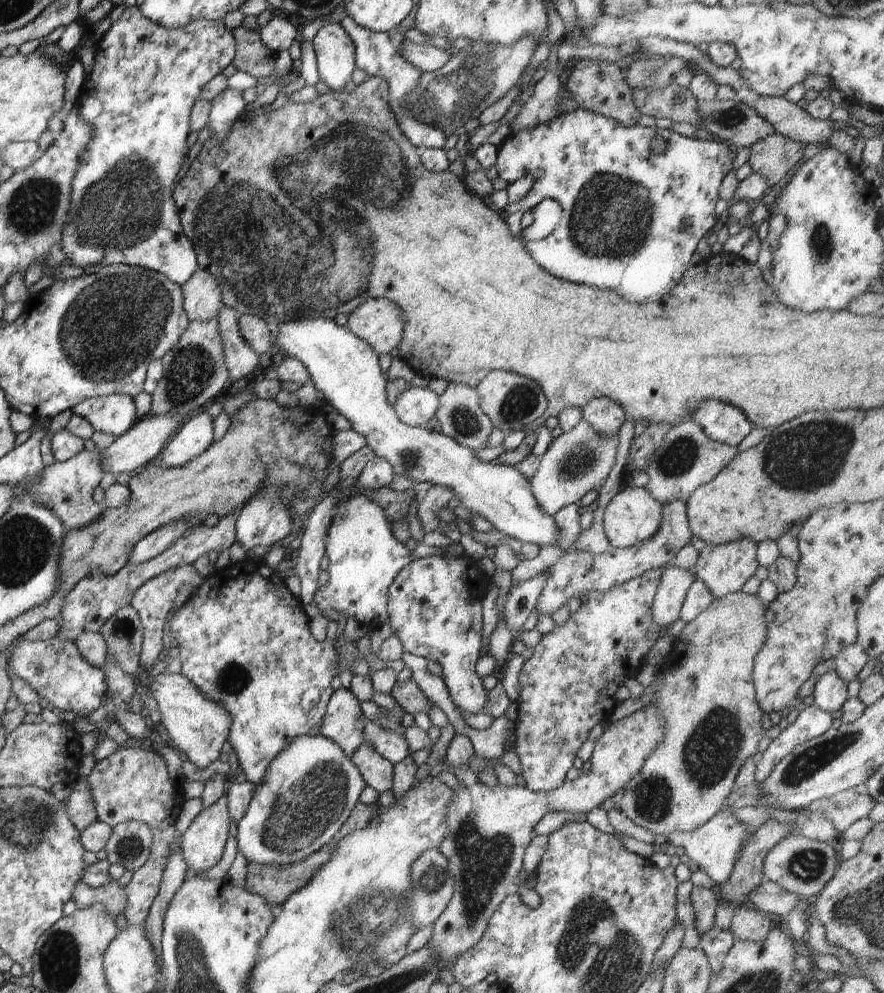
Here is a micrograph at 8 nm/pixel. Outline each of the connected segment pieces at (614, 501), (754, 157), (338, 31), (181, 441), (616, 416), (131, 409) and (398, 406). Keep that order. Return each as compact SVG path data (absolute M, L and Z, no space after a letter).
M628 487L618 491L610 500L603 515L604 532L609 544L617 549L627 549L653 537L662 520L662 505L646 490L646 487Z
M774 132L751 146L749 164L772 187L802 160L804 149L801 142Z
M340 22L322 26L313 38L313 48L319 77L330 91L344 89L357 66L354 43Z
M204 410L179 428L160 454L166 468L178 468L199 457L214 442L214 419Z
M598 397L588 401L581 408L583 419L601 435L614 436L618 434L622 423L627 418L620 404L608 397Z
M111 394L83 400L71 408L74 415L83 416L96 431L118 438L139 420L131 396Z
M409 386L398 395L393 409L404 424L415 427L431 421L439 404L439 396L428 387Z

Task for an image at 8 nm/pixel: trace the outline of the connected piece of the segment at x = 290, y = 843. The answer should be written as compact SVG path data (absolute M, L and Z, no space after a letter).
M323 734L319 735L304 735L296 737L294 740L283 748L279 755L276 755L270 762L267 768L267 773L264 775L263 781L255 784L253 795L246 809L244 816L238 821L236 826L238 834L236 840L238 841L238 848L250 863L258 863L259 865L280 865L286 866L306 858L309 854L320 850L325 844L328 844L332 838L337 837L337 832L340 827L347 821L352 809L359 801L360 795L364 788L367 787L366 781L362 778L360 771L354 766L354 763L349 759L347 754L334 742L331 738L326 738Z

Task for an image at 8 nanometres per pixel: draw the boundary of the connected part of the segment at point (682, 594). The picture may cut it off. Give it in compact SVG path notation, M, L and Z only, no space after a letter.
M670 564L664 568L652 607L653 619L660 628L681 618L688 589L696 578L695 566L684 569Z

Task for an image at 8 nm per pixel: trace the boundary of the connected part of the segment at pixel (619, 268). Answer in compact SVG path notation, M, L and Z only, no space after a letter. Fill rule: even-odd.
M580 108L560 113L536 127L511 132L497 149L496 170L504 182L513 183L526 175L534 178L528 194L517 203L508 204L503 215L511 233L521 240L528 254L556 278L612 290L628 302L660 300L682 280L698 242L721 224L715 213L719 188L724 177L734 170L732 162L736 157L736 152L721 140L687 138L672 129L656 126L625 127ZM655 136L666 141L666 148L659 155L650 150L650 141ZM546 199L554 199L562 207L558 226L542 240L527 241L522 234L523 214Z

